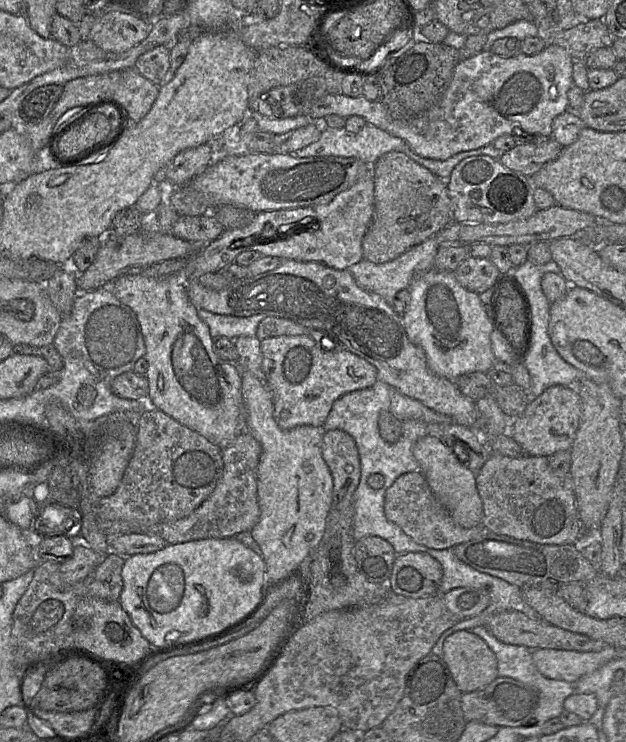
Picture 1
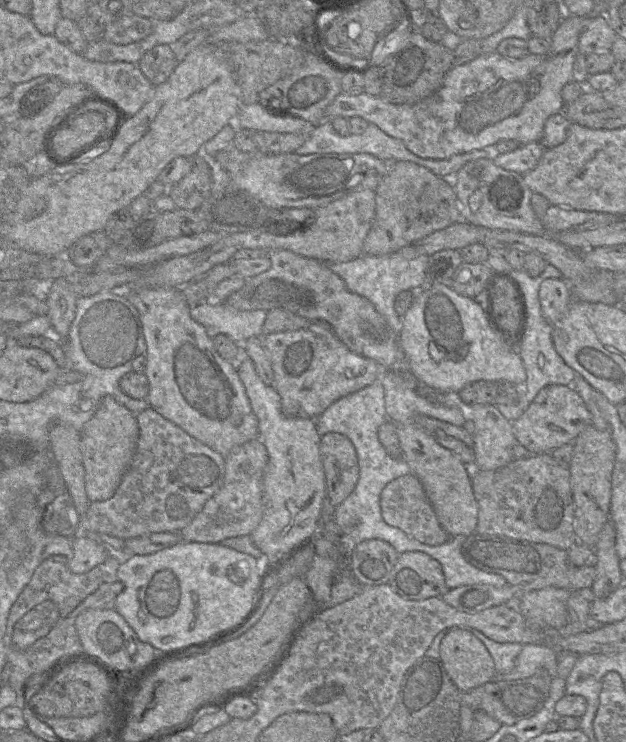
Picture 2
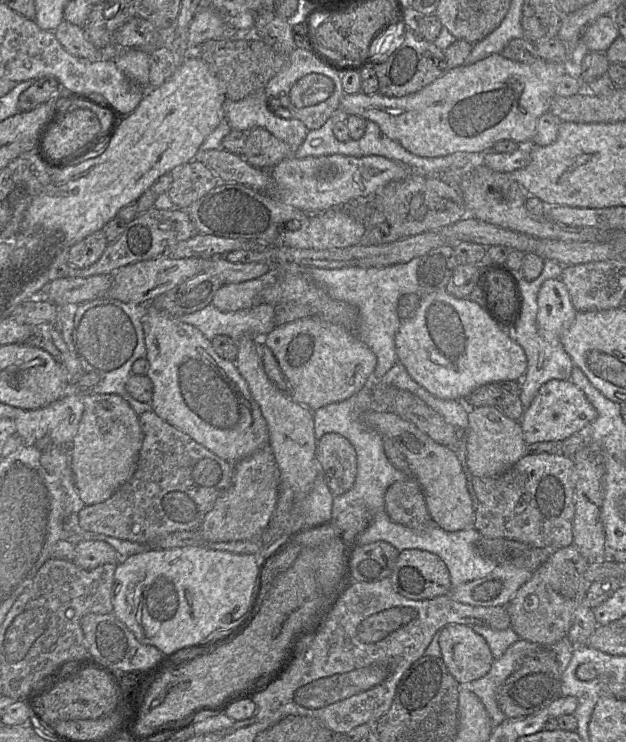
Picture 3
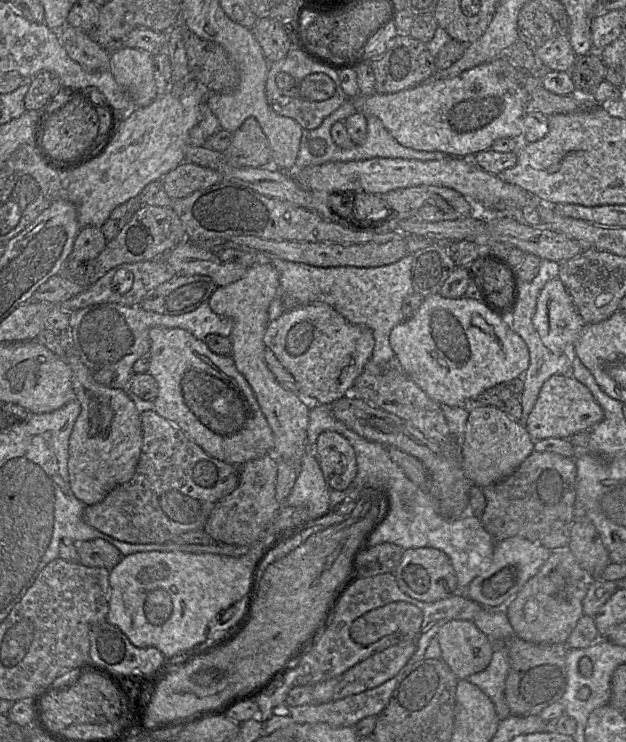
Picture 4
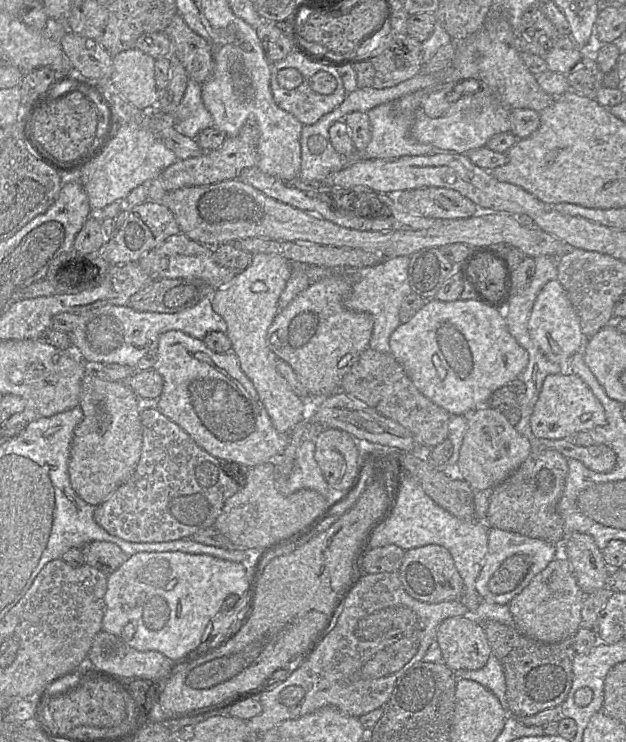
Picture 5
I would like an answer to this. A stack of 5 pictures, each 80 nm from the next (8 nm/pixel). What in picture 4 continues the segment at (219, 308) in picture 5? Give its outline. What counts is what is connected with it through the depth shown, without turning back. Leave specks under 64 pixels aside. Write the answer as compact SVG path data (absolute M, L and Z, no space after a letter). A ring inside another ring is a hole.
M261 261L250 267L238 281L217 287L209 299L209 304L213 312L233 321L233 329L229 336L232 342L232 357L238 371L252 387L273 431L275 456L280 461L291 462L300 472L307 446L310 404L299 393L282 387L265 361L267 347L264 335L270 322L268 309L279 293L280 280L277 269L268 261Z

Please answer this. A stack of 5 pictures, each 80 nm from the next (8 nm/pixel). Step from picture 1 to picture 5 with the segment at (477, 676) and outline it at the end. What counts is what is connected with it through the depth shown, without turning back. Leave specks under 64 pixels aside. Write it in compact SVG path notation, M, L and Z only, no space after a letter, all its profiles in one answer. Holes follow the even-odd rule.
M470 614L442 621L437 628L436 641L442 662L452 671L478 670L491 655L481 622Z

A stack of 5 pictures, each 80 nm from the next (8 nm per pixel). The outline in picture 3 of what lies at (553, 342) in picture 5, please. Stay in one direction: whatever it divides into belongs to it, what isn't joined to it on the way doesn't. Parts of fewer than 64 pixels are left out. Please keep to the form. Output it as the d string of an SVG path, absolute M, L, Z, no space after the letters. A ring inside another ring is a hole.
M560 278L543 282L538 293L537 323L548 339L559 339L577 313L568 289Z

